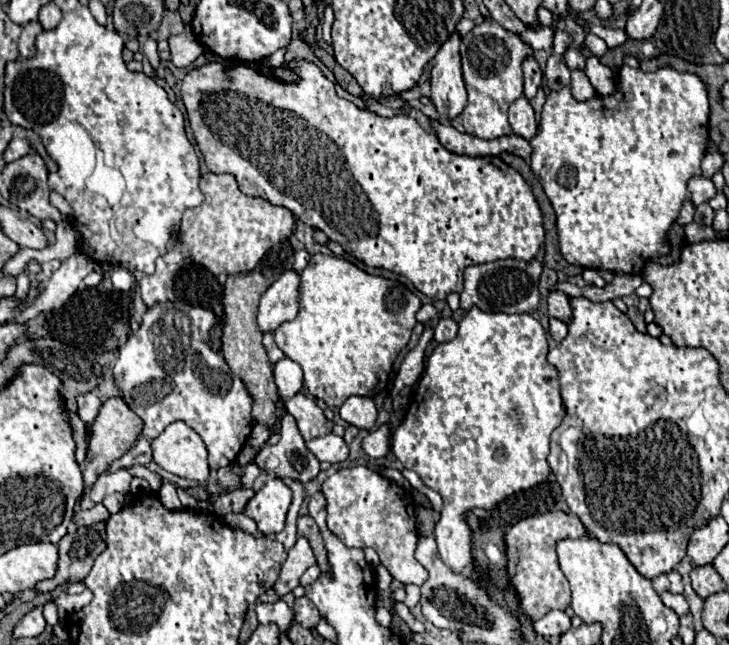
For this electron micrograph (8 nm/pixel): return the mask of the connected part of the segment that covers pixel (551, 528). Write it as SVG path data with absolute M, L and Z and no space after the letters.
M556 509L540 513L540 515L524 517L506 531L504 535L504 545L508 549L506 571L510 577L512 589L516 591L520 599L522 611L530 617L532 623L542 619L552 609L564 611L570 605L568 579L558 567L556 543L560 539L578 539L584 535L586 535L586 527L580 523L578 517L556 511Z

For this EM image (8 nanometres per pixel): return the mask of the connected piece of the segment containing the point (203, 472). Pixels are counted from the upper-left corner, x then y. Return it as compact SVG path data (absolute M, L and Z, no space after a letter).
M182 421L168 425L160 437L152 439L152 449L154 461L178 477L202 483L210 475L204 441Z

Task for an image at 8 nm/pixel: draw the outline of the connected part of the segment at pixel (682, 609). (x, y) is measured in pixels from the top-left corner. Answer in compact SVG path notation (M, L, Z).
M662 593L660 597L662 597L662 601L664 601L664 603L666 603L670 609L674 609L678 615L686 615L686 613L688 613L688 603L686 603L686 599L684 599L682 595Z

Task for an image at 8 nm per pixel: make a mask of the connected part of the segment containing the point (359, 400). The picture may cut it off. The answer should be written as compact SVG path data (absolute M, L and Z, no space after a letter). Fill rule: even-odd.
M348 397L340 411L342 419L358 429L372 429L376 423L376 405L370 397Z

